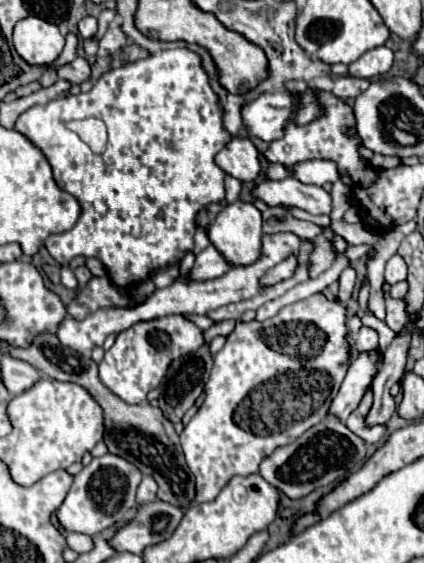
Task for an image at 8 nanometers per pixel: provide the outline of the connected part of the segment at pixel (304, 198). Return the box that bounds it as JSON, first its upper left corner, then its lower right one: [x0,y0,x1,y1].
[254,179,332,215]

